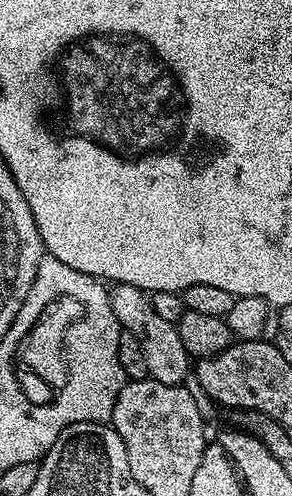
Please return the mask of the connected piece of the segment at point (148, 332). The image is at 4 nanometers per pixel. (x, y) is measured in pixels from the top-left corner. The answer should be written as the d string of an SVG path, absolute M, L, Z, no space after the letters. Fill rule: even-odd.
M116 284L110 290L109 300L111 309L115 309L115 317L121 322L122 328L130 331L139 341L139 346L143 348L149 378L163 381L163 385L184 384L185 378L191 373L191 357L187 353L187 349L183 349L183 340L179 337L177 325L163 321L163 317L159 317L159 313L155 313L152 298L135 285Z

